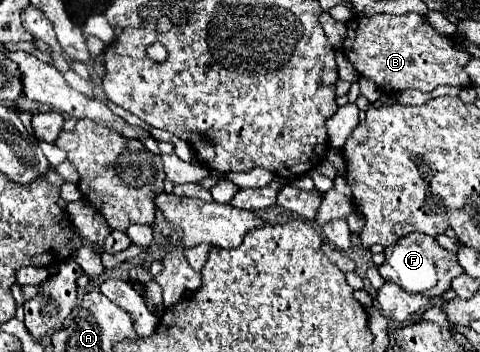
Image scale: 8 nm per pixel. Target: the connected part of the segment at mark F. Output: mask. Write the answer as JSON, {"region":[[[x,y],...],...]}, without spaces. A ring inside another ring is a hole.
{"region":[[[421,232],[403,236],[395,244],[387,246],[383,254],[385,254],[385,262],[379,266],[379,274],[385,280],[399,284],[407,292],[427,294],[429,298],[441,296],[445,290],[451,288],[451,280],[463,274],[463,268],[457,262],[457,254],[441,248],[433,236],[427,236]]]}

